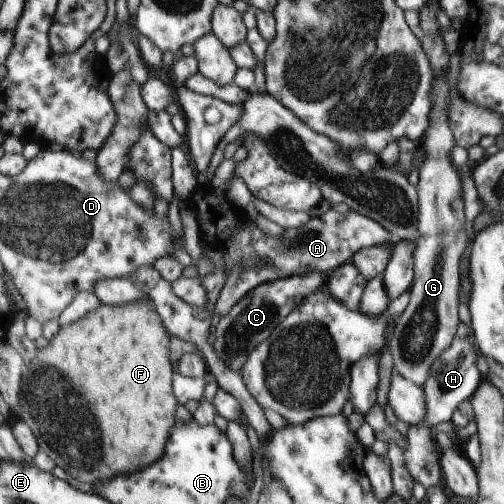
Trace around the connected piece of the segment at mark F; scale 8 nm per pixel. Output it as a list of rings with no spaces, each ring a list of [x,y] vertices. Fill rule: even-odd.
[[[139,300],[139,302],[131,302],[131,304],[119,304],[119,306],[111,306],[111,304],[101,304],[97,310],[93,310],[83,318],[77,320],[65,328],[60,328],[59,332],[49,340],[49,344],[39,350],[32,350],[32,361],[25,368],[23,378],[22,396],[20,404],[15,408],[15,413],[21,421],[25,421],[31,430],[36,434],[40,444],[40,449],[44,451],[57,466],[69,472],[70,476],[87,482],[87,484],[97,484],[101,480],[111,480],[115,476],[121,474],[133,474],[139,472],[145,466],[155,464],[157,460],[163,458],[165,454],[165,446],[172,434],[173,426],[175,426],[175,412],[177,412],[177,398],[173,394],[173,379],[177,370],[171,362],[171,341],[172,335],[164,328],[163,320],[154,306],[152,301]]]

